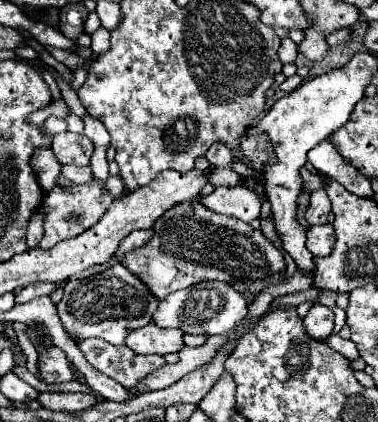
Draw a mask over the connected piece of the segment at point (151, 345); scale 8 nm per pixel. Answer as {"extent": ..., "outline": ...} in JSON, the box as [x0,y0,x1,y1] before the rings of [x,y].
{"extent":[127,323,183,355],"outline":[[[149,323],[141,329],[131,331],[127,337],[127,347],[135,353],[153,353],[153,355],[167,355],[179,353],[183,349],[183,331],[181,329],[161,329],[155,323]]]}

